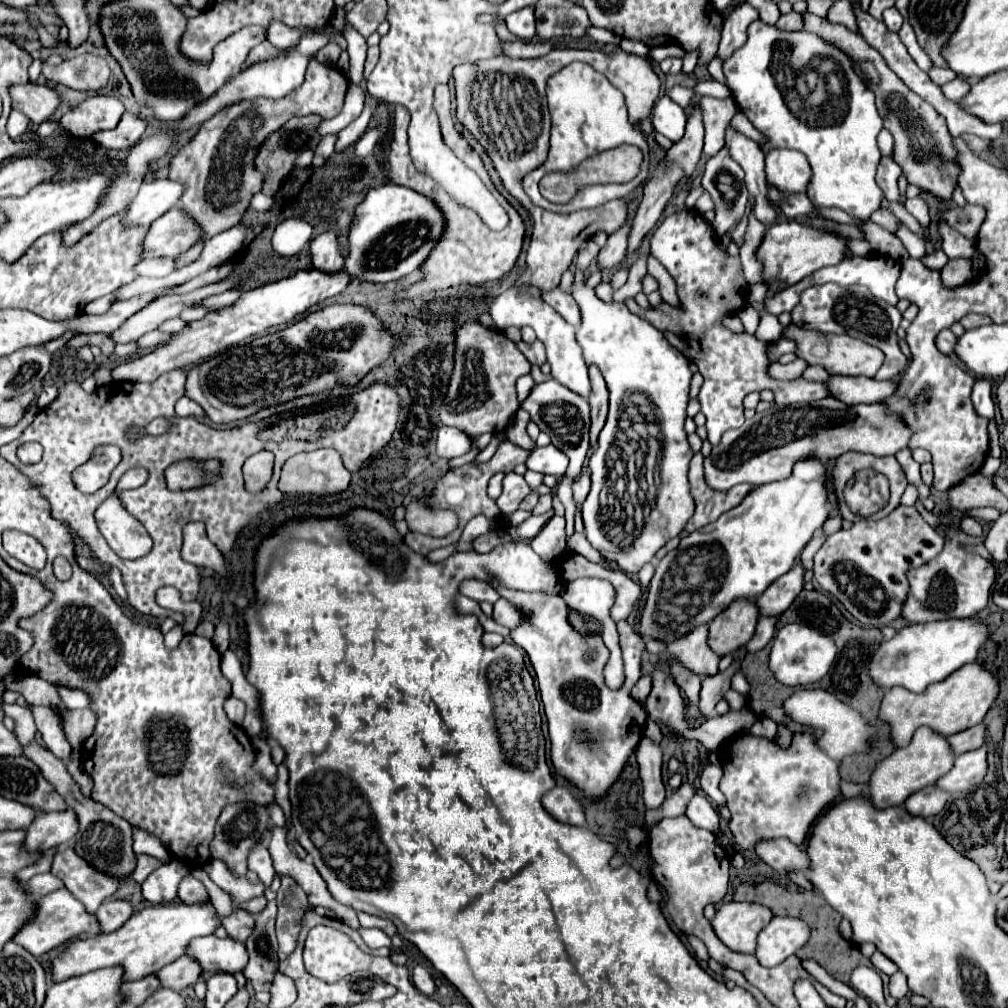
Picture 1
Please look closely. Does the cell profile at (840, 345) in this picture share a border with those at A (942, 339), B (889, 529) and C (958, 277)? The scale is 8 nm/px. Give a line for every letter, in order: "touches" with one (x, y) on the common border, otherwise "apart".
A: apart
B: apart
C: apart

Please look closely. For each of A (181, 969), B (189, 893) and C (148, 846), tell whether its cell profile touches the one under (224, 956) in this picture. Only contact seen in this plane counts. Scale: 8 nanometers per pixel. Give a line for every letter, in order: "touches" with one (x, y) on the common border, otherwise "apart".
A: touches (196, 959)
B: apart
C: apart

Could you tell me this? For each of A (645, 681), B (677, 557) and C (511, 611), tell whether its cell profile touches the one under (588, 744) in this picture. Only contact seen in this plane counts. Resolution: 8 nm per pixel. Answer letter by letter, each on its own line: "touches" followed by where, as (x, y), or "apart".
A: touches (632, 695)
B: touches (640, 634)
C: touches (520, 608)

